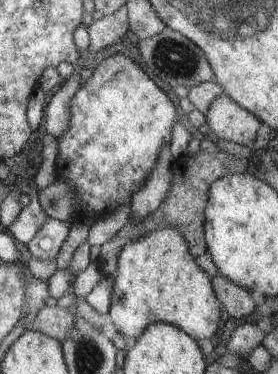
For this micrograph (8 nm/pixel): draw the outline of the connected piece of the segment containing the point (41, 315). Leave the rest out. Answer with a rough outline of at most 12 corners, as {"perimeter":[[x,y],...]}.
{"perimeter":[[59,306],[35,314],[35,331],[63,341],[75,314]]}

